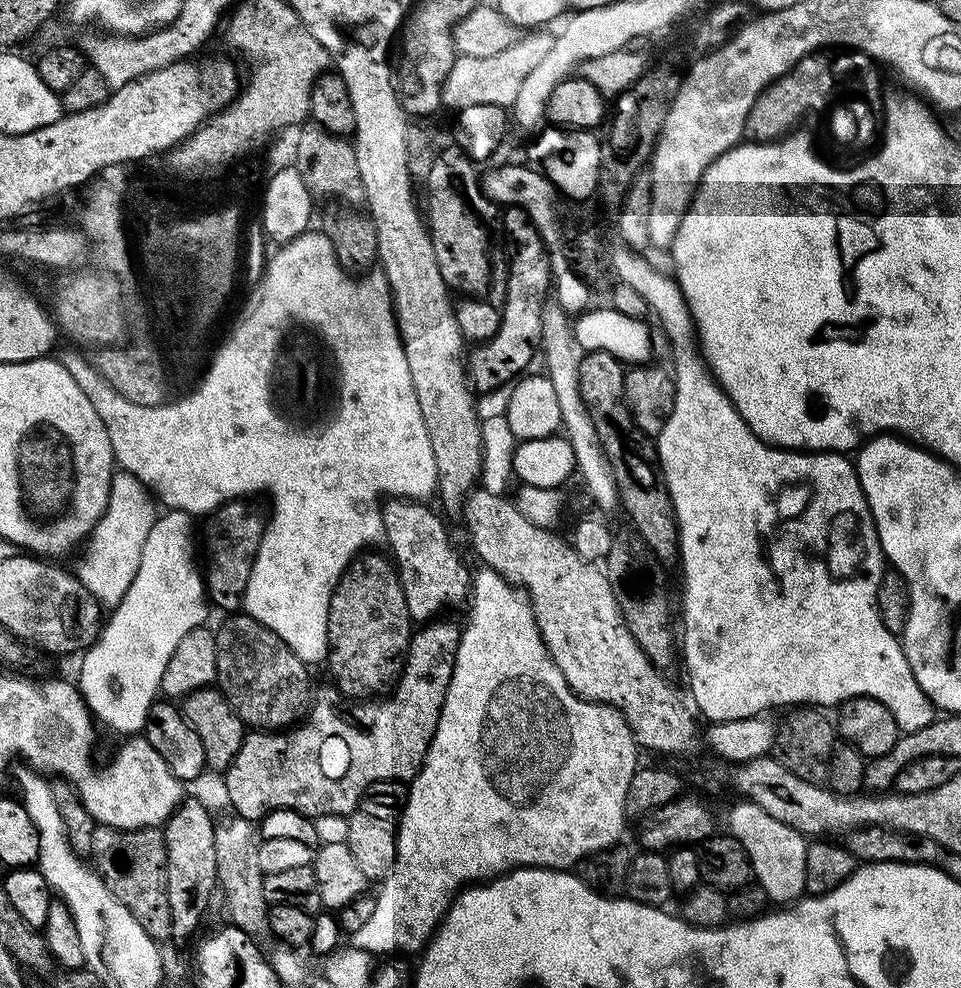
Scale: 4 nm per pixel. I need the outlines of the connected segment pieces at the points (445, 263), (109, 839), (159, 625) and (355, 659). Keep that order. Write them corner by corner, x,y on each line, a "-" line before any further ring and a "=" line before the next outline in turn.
451,149
435,155
430,174
424,180
428,190
426,226
444,284
459,295
478,298
485,295
490,274
490,239
478,214
482,184
473,160
462,150
=
98,826
94,830
94,842
91,855
96,856
94,867
103,878
105,886
138,918
138,926
146,930
153,940
157,942
167,941
171,934
171,912
169,895
167,894
167,844
164,841
164,833
159,827
155,828
106,828
=
157,518
153,522
153,529
146,538
134,580
130,582
120,604
111,609
112,617
109,620
107,617
96,637
96,643
79,657
78,691
84,698
84,704
99,723
101,720
106,727
113,728
116,732
124,728
124,704
131,700
140,704
143,700
152,702
157,699
162,674
166,674
166,662
170,662
170,654
174,654
182,630
201,627
207,621
204,619
208,612
210,613
209,605
203,599
196,600
196,591
201,591
202,580
198,575
198,568
196,572
195,562
192,561
192,524
188,521
191,519
180,519
184,520
=
365,550
348,563
348,569
340,576
340,581
332,592
328,611
326,667
332,675
331,683
345,698
357,702
383,697
395,685
404,670
404,659
408,656
408,644
414,631
414,621
406,606
406,594
400,585
397,565
387,555
379,556
376,552
379,551

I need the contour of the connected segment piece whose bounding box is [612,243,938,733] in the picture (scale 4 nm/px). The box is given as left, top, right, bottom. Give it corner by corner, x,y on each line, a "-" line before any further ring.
622,243
615,245
612,256
616,259
616,280
619,283
630,286
631,289
644,298
649,313
654,317
660,316
660,328
664,331
664,336
668,339
668,344
672,347
672,364
670,363
670,371
672,373
672,381
676,383
676,397
674,398
674,410
670,414
670,418
666,422
666,426
662,426
658,439
655,441
656,451
660,454
660,470
664,474
664,484
668,487
668,493
672,499
672,505
676,511
676,530
680,538
680,546
678,549
678,565
684,571
684,632
682,628
682,664
684,660
684,668
688,671
688,688
692,691
691,703
698,709
699,715
705,716
705,721
721,724
722,722
730,722
731,720
741,720
742,718
750,718
767,713
767,708
780,708
783,704
789,706
822,706
820,704
832,704
831,706
839,705
841,702
849,700
851,696
869,696
878,702
882,702
882,706
886,706
890,710
890,714
894,714
894,718
898,722
901,733
913,732
914,730
922,730
922,726
930,726
932,720
937,719
937,709
930,702
930,698
926,698
926,694
922,690
922,686
918,686
918,682
914,678
914,674
910,670
910,662
904,653
904,646
899,635
891,633
890,630
883,625
882,618
879,616
879,607
876,605
878,598
879,583
886,571
886,561
884,552
880,548
880,539
878,538
878,530
876,523
872,517
870,506
866,502
866,494
862,490
862,486
858,482
858,474
856,473
855,463
847,455
839,452
798,452
787,448
775,448
772,444
766,443
764,440
758,439
754,434
754,430
750,430
750,426
746,426
746,422
742,418
742,414
738,414
736,405
732,403
732,399
727,396
724,389
716,382
716,377
712,375
709,367
704,362
704,357
698,351
698,337
696,334
696,323
692,321
692,315
688,309
686,298
682,294
680,285
676,283
671,275
668,276
664,272
659,272
650,261
647,260
647,255
635,252
634,249
626,247

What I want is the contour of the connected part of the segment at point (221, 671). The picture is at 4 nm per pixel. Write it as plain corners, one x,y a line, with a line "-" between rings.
239,612
224,618
224,622
215,629
213,636
215,638
216,646
216,660
215,660
215,672
216,679
215,685
220,689
220,692
227,699
231,708
238,713
241,721
245,723
247,727
256,728
260,727
264,730
284,730
301,721
304,711
307,711
312,701
312,689
310,690
310,674
309,667
304,663
273,631
262,626
256,619
249,616
245,612

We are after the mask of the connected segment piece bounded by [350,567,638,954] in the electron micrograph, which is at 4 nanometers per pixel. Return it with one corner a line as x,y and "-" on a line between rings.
481,567
479,571
480,573
477,571
472,577
470,603
467,605
468,625
466,623
463,625
460,634
454,674
450,678
448,693
440,711
440,721
428,753
424,755
424,764
411,781
408,790
408,801
396,828
392,866
383,877
384,885
381,886
380,892
375,893
374,918
368,919
362,930
351,933
350,936
351,943
355,947
371,954
378,952
396,954
399,953
396,952
399,948
404,952
419,953
431,940
445,912
465,886
487,882
514,868
571,869
579,865
580,861
591,852
597,852
599,848
613,847
619,841
616,839
624,828
624,808
629,807
630,778
634,778
638,767
636,761
638,745
626,718
611,704
596,704
592,700
584,700
576,695
566,682
566,678
562,678
562,670
558,670
558,666
546,650
544,639
532,613
531,600
517,585
502,579
493,568

